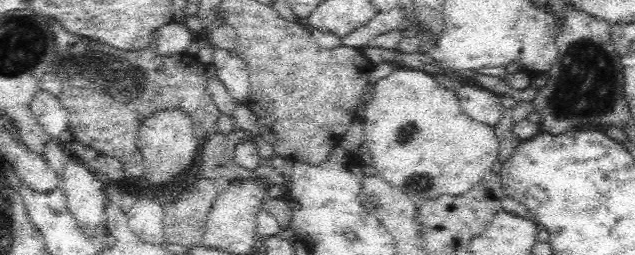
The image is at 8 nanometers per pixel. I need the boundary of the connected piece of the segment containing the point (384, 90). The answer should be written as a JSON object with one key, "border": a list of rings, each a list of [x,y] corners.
{"border":[[[401,68],[380,79],[373,88],[374,91],[371,95],[371,101],[366,103],[365,109],[361,111],[359,115],[359,119],[363,123],[364,145],[367,145],[367,149],[369,149],[369,153],[373,160],[373,167],[377,169],[377,176],[381,177],[381,179],[385,179],[390,187],[409,195],[411,200],[415,203],[430,198],[437,198],[441,195],[461,196],[467,194],[467,191],[471,191],[471,189],[479,183],[484,174],[491,170],[493,162],[498,160],[499,140],[495,133],[494,126],[479,123],[474,119],[469,118],[460,106],[459,98],[455,91],[441,86],[441,84],[433,78],[432,74],[428,74],[421,70]]]}

